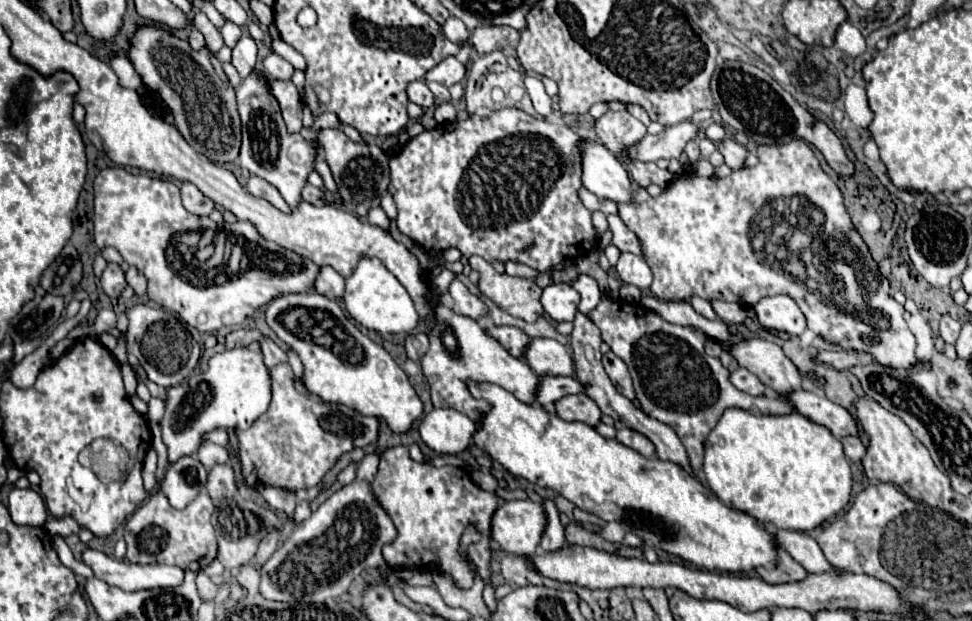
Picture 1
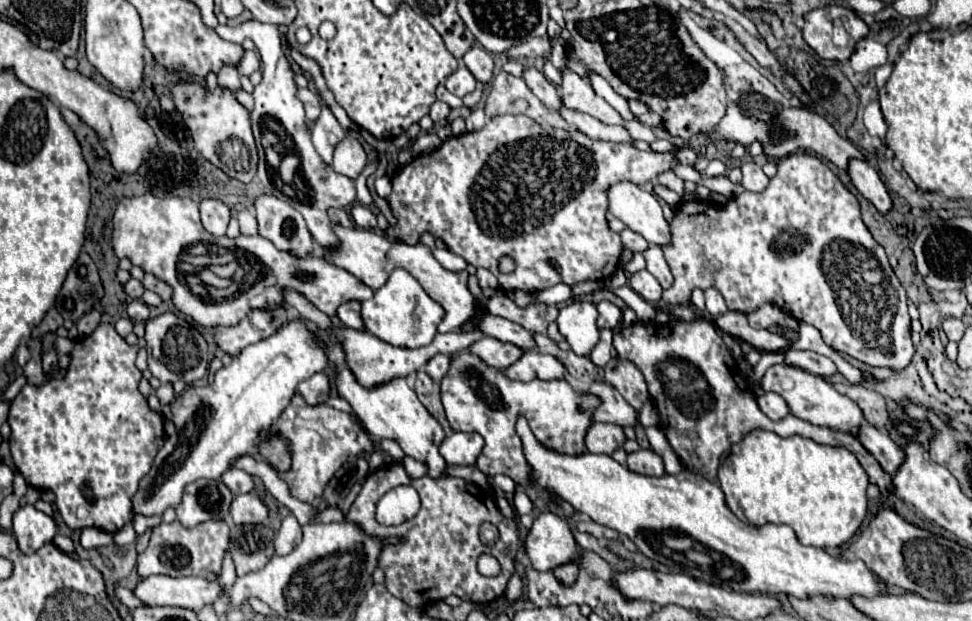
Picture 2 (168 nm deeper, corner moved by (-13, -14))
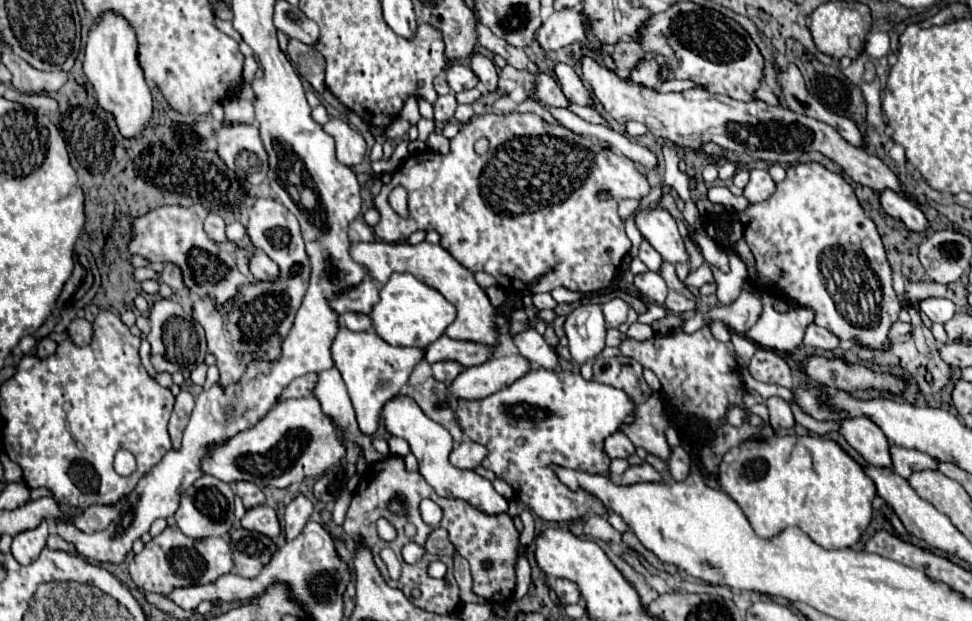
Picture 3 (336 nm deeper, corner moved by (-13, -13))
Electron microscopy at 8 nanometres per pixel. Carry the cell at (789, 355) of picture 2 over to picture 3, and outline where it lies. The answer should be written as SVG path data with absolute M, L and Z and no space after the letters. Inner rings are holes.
M757 349L749 361L749 373L763 383L777 383L785 387L791 387L793 383L789 365L771 349Z

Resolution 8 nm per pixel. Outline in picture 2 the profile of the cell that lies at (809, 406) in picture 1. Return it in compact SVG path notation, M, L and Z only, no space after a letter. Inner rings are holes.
M861 424L857 440L869 450L869 454L881 464L885 472L895 472L899 468L899 462L903 462L903 450L883 432L873 428L871 424Z

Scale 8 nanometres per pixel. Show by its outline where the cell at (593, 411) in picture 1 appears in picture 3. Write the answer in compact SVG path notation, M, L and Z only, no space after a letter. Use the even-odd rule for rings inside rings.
M613 433L611 437L607 437L605 441L605 453L611 459L629 459L635 453L635 445L631 443L631 439L625 433Z

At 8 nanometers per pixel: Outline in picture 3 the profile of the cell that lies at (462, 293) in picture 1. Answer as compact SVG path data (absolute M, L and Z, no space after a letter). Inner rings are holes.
M535 329L519 333L513 341L525 359L541 365L543 369L555 369L559 365L559 357L555 349L551 349Z

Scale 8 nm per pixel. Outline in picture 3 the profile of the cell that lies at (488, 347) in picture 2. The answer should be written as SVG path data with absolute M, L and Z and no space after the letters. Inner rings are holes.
M443 335L439 337L439 341L431 343L425 349L423 359L431 365L437 361L457 361L463 367L471 367L471 365L481 365L491 355L493 349L483 349L483 345L471 345L471 341L455 341Z

